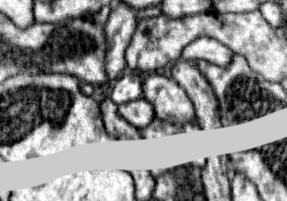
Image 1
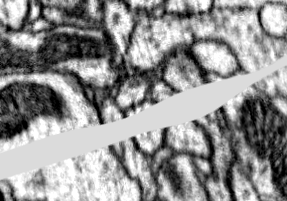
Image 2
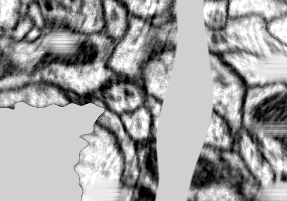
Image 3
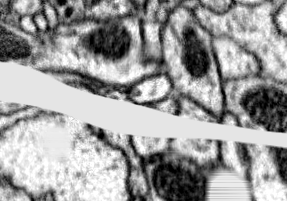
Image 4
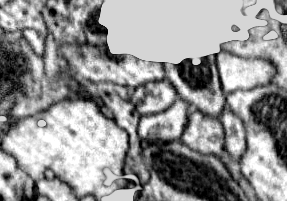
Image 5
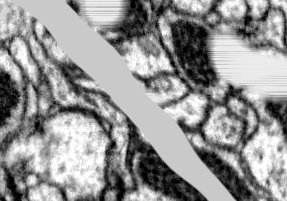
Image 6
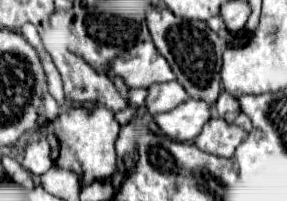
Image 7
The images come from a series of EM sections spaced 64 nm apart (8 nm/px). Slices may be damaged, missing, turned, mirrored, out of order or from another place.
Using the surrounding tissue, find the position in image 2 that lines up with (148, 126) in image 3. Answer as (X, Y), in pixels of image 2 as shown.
(166, 136)

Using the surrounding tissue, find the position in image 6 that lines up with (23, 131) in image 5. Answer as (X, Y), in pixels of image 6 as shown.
(15, 139)

